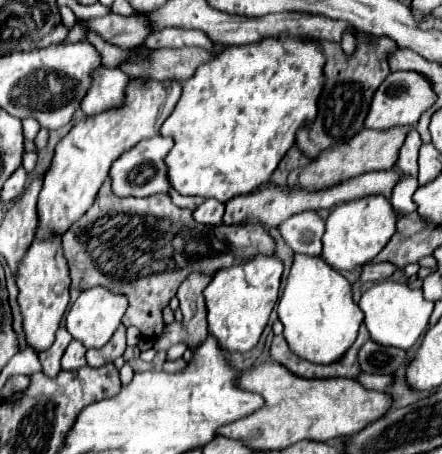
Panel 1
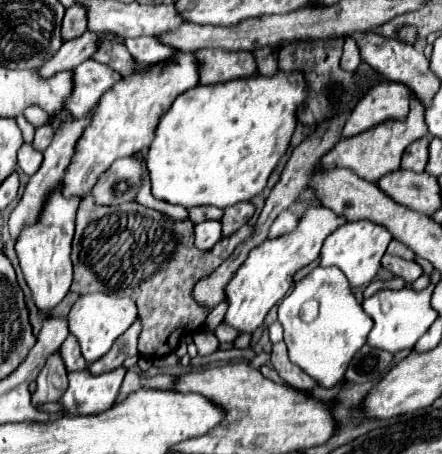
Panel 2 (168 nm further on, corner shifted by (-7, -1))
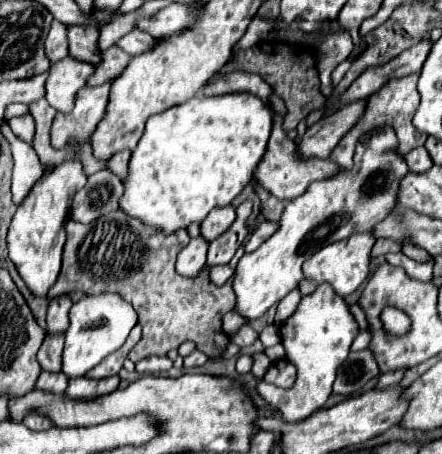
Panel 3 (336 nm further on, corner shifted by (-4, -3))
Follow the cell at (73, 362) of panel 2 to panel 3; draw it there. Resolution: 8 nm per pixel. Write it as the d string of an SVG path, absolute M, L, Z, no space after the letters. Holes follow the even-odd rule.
M53 335L53 337L45 337L37 359L43 367L43 371L51 371L51 373L59 373L61 371L61 363L63 363L63 345L65 345L65 337L63 335Z

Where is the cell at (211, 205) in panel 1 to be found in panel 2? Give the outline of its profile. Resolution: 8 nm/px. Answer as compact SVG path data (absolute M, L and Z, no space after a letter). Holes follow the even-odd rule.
M220 221L198 223L194 227L194 245L196 245L196 249L200 249L200 251L212 249L212 245L220 241L220 231L222 231Z

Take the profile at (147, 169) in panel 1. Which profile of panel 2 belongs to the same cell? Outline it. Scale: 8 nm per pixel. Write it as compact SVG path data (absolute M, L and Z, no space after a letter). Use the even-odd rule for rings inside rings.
M122 157L112 163L108 171L92 187L90 195L96 205L120 205L134 201L142 185L142 161L132 157Z

